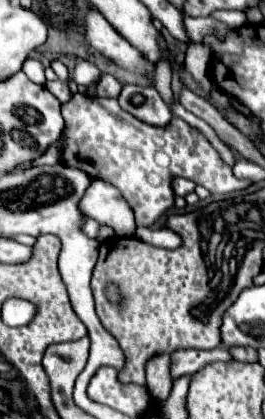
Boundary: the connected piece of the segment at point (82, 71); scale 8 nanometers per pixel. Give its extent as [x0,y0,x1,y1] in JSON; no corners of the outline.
[72,60,101,86]

